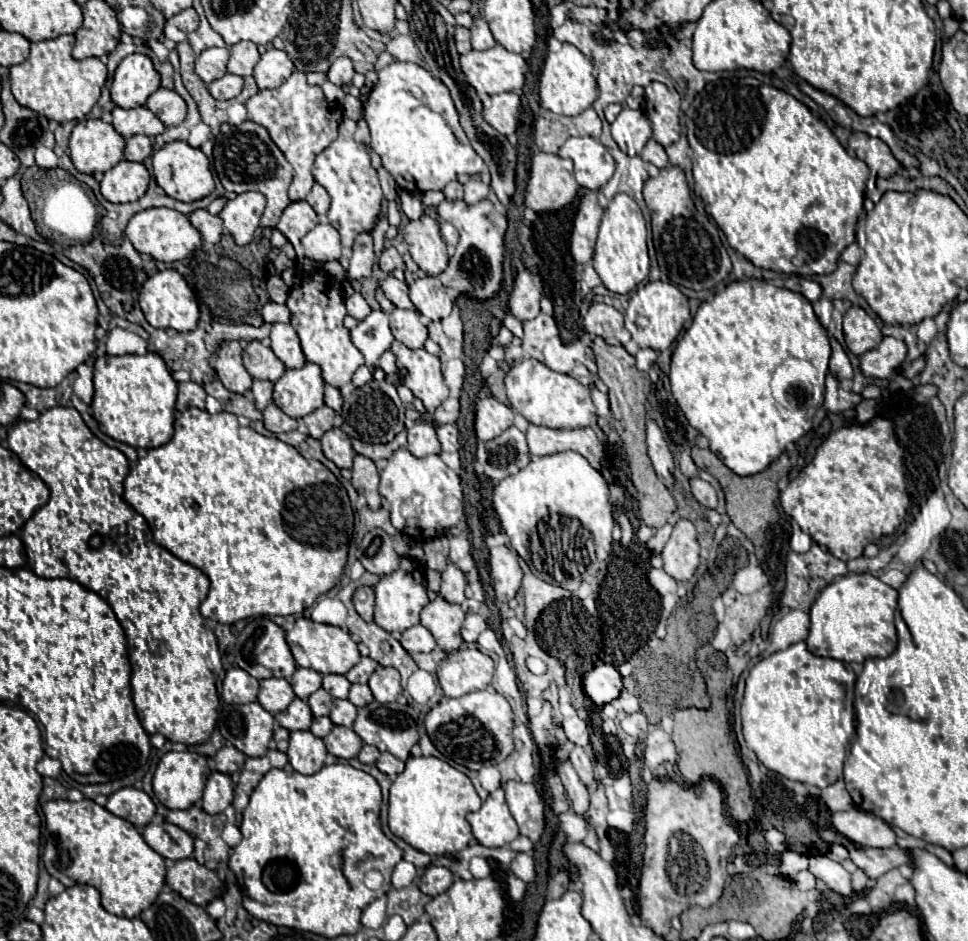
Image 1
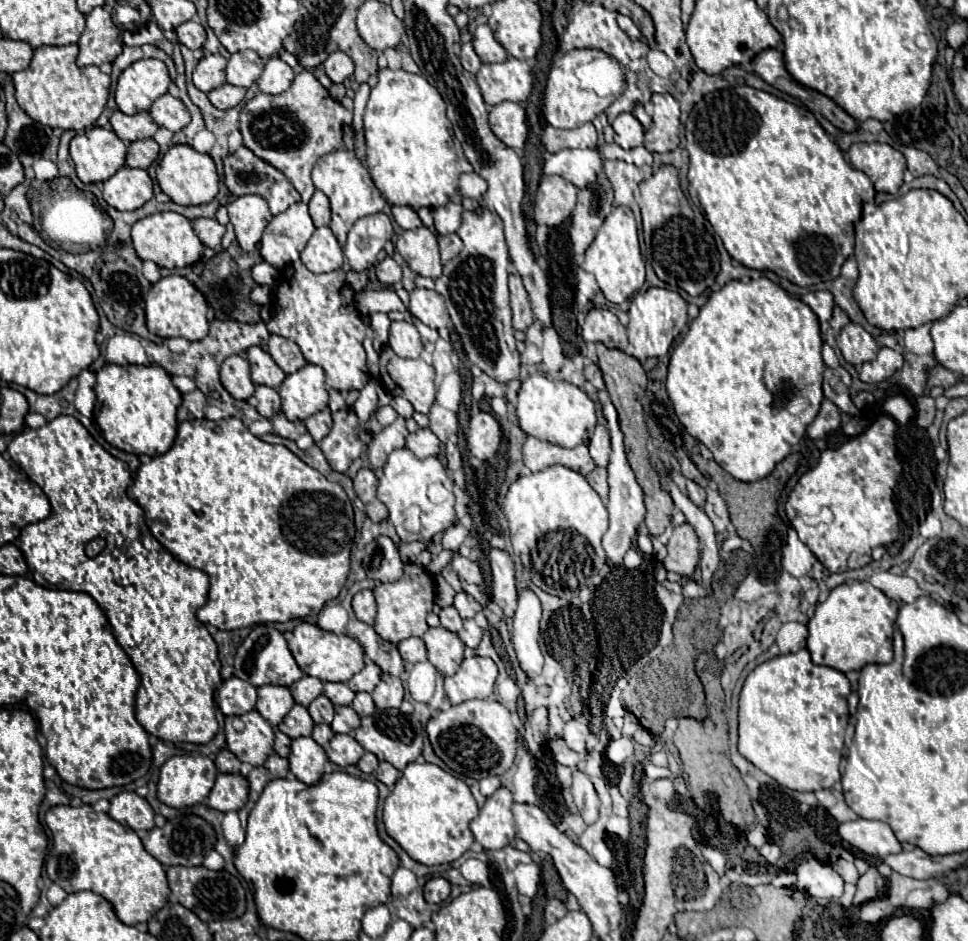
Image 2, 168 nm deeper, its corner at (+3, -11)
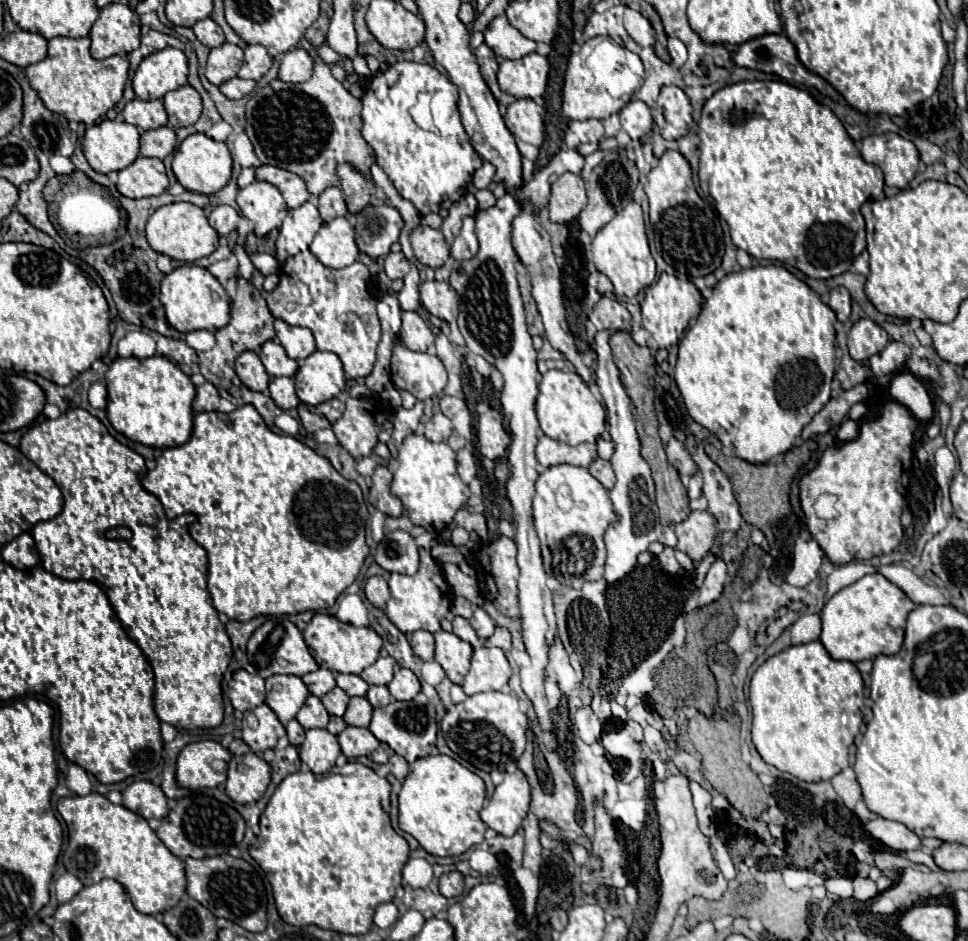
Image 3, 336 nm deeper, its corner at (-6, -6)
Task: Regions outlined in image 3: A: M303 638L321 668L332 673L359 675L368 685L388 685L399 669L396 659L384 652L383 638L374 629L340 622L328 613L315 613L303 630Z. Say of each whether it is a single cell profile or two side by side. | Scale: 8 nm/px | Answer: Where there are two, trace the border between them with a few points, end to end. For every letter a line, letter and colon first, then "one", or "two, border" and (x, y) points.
A: two, border (383, 652), (371, 664), (358, 674)

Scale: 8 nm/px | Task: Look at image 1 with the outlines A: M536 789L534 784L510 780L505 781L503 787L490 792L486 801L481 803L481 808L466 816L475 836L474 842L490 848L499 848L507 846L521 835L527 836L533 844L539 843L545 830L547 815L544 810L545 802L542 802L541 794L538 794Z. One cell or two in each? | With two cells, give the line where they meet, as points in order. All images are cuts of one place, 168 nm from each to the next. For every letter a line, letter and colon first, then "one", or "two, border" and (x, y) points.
A: two, border (503, 787), (507, 808), (517, 824), (520, 834)

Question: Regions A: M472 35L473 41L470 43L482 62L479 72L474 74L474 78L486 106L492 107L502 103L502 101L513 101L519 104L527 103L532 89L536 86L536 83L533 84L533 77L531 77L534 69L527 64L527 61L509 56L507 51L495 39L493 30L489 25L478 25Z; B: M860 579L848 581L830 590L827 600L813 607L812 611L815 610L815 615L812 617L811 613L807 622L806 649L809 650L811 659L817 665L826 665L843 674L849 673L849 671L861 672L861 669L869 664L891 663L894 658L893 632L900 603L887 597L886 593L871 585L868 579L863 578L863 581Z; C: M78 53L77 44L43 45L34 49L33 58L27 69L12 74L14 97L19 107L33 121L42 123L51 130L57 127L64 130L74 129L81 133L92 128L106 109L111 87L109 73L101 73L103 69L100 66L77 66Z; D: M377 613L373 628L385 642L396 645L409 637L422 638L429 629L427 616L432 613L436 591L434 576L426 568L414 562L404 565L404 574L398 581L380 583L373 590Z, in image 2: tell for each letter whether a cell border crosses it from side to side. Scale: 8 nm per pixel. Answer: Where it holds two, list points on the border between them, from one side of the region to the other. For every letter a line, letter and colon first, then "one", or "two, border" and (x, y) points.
A: two, border (510, 56), (500, 62), (482, 63)
B: one
C: one
D: one

